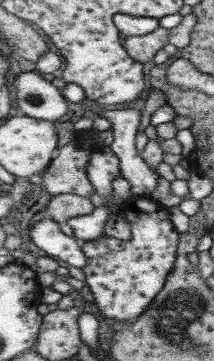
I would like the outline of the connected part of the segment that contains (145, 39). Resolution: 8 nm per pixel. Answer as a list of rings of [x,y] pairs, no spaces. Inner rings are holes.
[[[159,27],[149,36],[131,36],[125,40],[128,53],[140,63],[154,60],[159,50],[171,43],[171,32],[167,28]]]

